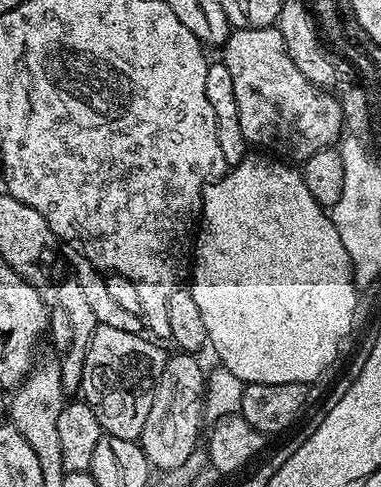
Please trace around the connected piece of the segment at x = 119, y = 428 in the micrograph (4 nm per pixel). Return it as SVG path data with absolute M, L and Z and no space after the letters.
M97 324L95 337L91 337L91 345L87 345L79 395L83 402L91 405L91 413L95 413L104 434L140 440L167 358L167 351L161 347L164 346L144 334L126 333L112 325Z

